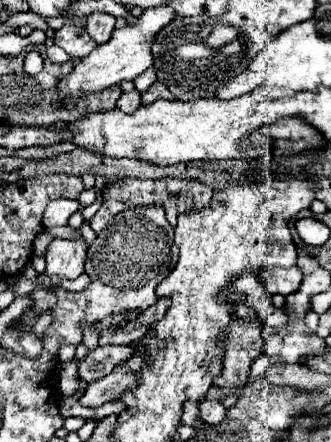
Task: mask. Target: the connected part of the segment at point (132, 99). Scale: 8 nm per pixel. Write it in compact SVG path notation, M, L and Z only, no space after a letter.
M136 90L134 92L128 92L128 94L122 94L118 98L116 108L120 108L122 112L128 112L128 114L136 112L136 108L140 108L140 94Z

